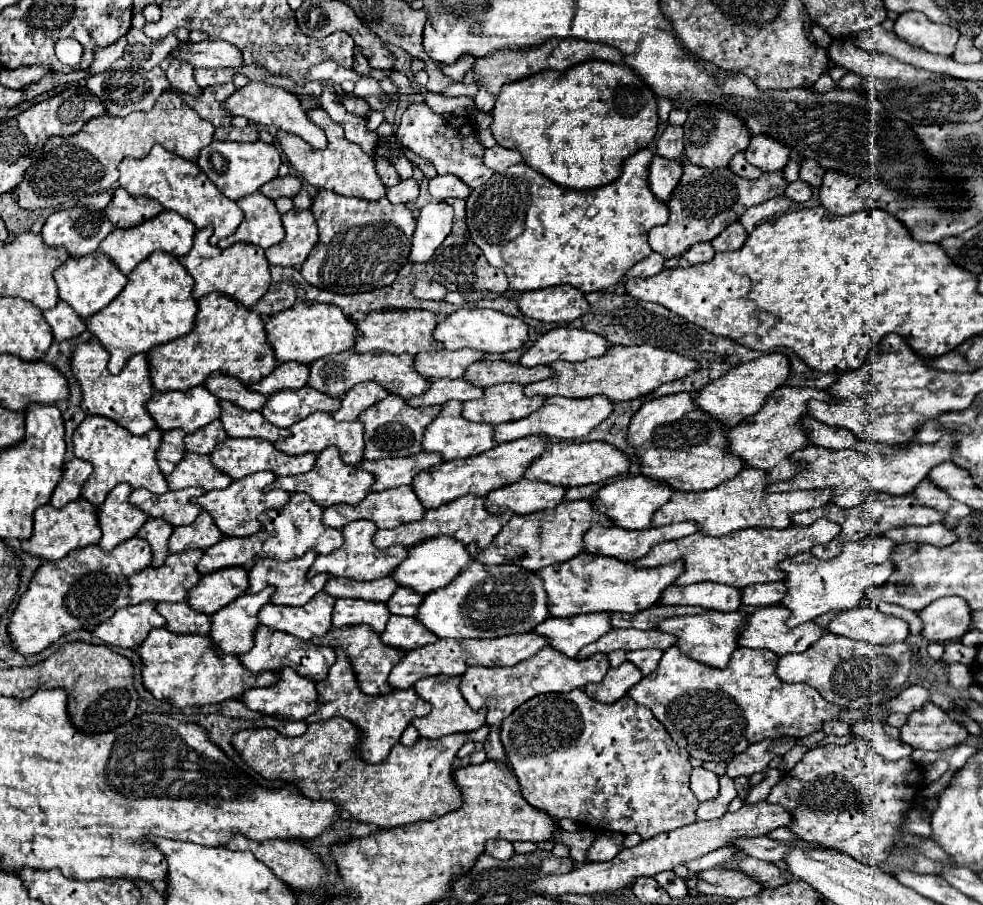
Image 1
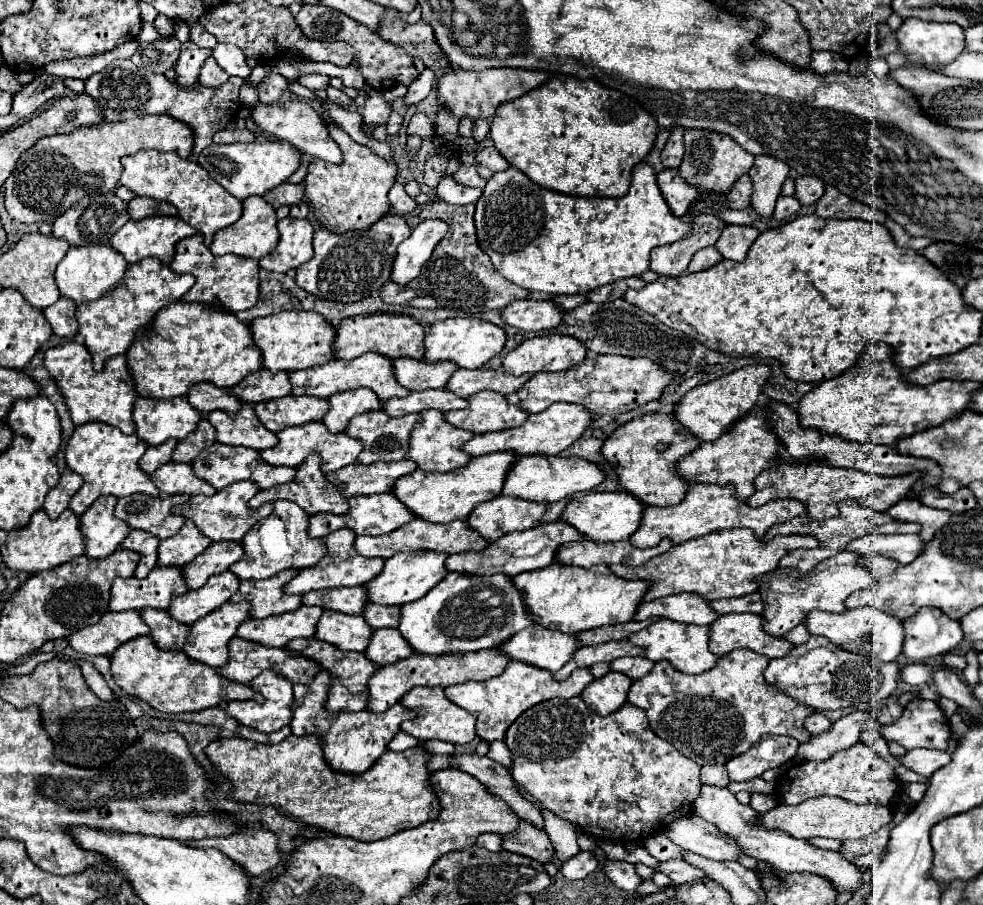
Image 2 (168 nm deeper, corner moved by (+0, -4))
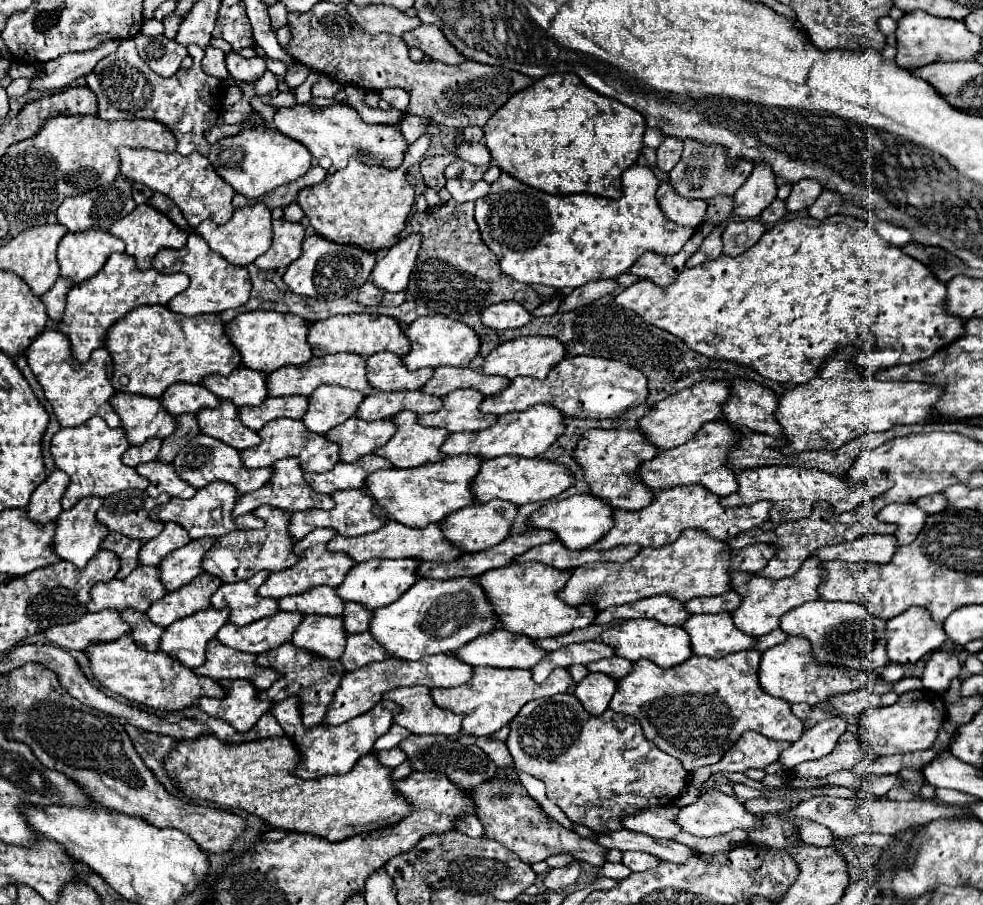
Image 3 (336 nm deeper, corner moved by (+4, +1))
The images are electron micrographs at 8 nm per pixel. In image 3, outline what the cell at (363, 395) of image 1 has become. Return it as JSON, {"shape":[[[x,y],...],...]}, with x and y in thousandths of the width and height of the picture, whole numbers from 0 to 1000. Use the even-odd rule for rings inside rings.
{"shape":[[[327,425],[314,436],[314,452],[306,461],[310,472],[318,478],[331,481],[337,472],[347,470],[361,459],[369,434],[339,425]]]}

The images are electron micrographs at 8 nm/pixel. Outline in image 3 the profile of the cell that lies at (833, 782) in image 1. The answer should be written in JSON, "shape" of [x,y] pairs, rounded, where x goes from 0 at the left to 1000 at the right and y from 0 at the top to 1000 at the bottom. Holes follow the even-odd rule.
{"shape":[[[858,810],[856,817],[851,819],[849,830],[845,830],[843,834],[839,834],[835,839],[819,841],[819,843],[811,845],[807,850],[807,856],[811,856],[811,859],[839,859],[839,856],[845,856],[849,852],[866,850],[878,836],[880,834],[876,830],[876,821],[872,821],[872,812],[870,810]]]}

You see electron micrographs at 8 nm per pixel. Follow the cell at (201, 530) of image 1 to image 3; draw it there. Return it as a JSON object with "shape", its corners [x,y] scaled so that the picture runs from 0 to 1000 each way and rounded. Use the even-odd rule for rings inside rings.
{"shape":[[[168,578],[166,587],[160,593],[156,593],[143,602],[141,622],[160,627],[174,609],[182,607],[184,602],[190,602],[192,598],[194,596],[192,596],[190,587],[182,578]]]}

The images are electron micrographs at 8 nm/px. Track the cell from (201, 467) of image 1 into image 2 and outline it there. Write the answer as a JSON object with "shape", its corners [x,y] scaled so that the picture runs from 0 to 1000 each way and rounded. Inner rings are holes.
{"shape":[[[172,510],[164,515],[160,522],[154,524],[154,530],[162,539],[164,548],[176,548],[176,546],[209,546],[217,548],[221,541],[215,535],[209,535],[204,530],[194,513],[182,513],[182,510]]]}

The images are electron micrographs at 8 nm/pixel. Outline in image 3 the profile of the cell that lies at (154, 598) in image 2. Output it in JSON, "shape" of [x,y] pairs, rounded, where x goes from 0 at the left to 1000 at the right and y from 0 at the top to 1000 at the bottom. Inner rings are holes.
{"shape":[[[141,624],[129,635],[127,640],[113,640],[111,644],[97,644],[91,657],[93,664],[89,666],[91,677],[99,677],[105,673],[137,673],[150,675],[152,669],[164,662],[170,655],[166,644],[162,642],[160,627]]]}

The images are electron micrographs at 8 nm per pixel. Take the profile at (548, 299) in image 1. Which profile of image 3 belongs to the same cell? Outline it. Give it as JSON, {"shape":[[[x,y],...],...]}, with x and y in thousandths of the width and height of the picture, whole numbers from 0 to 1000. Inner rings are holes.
{"shape":[[[518,333],[499,337],[489,346],[491,361],[506,364],[506,366],[528,364],[528,361],[536,359],[538,355],[540,355],[538,344],[534,344],[528,335],[518,335]]]}

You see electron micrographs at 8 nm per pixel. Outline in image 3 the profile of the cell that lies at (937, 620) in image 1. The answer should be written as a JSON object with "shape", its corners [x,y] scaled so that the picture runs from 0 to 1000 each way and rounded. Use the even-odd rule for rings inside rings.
{"shape":[[[927,671],[900,691],[902,726],[906,733],[933,733],[939,724],[953,719],[963,702],[957,688],[949,688],[937,671]]]}

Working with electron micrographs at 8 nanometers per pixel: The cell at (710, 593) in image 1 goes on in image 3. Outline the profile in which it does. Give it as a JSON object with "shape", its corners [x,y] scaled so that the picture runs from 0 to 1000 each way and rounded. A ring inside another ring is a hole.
{"shape":[[[677,657],[650,662],[646,666],[636,666],[620,673],[626,684],[666,684],[674,691],[695,691],[701,677],[697,677],[693,664],[681,662]]]}

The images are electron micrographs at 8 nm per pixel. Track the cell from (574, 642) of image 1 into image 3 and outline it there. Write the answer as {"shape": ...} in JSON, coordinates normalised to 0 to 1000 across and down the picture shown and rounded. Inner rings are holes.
{"shape":[[[502,697],[495,702],[487,702],[475,713],[467,715],[461,724],[479,735],[479,737],[508,737],[508,739],[542,739],[546,728],[554,726],[556,719],[550,719],[548,715],[542,715],[542,708],[530,706],[530,702],[518,702],[516,697]]]}

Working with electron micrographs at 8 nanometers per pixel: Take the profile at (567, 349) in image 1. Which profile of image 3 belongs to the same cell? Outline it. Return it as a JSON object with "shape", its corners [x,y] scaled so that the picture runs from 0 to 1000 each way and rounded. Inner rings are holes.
{"shape":[[[530,372],[522,375],[516,379],[510,379],[504,383],[491,399],[489,408],[493,414],[508,414],[516,419],[524,419],[528,414],[532,417],[544,417],[544,419],[554,419],[556,412],[575,394],[575,383],[567,379],[567,375],[556,375],[556,372]]]}

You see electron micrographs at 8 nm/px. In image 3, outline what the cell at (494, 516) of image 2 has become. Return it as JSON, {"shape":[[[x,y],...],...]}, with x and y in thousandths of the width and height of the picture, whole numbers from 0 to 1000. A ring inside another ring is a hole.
{"shape":[[[504,551],[502,556],[481,556],[473,562],[467,562],[459,569],[455,569],[447,582],[449,582],[449,589],[451,593],[463,602],[467,609],[471,611],[487,611],[487,609],[493,609],[502,602],[508,602],[516,589],[518,589],[518,582],[524,573],[524,567],[526,567],[526,560],[522,560],[520,556],[510,556],[510,551]]]}

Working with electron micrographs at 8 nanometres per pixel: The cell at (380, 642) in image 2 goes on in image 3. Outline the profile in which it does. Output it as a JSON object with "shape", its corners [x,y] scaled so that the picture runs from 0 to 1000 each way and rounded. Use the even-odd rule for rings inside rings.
{"shape":[[[375,697],[353,704],[351,722],[347,724],[347,733],[351,741],[361,741],[365,737],[371,737],[375,733],[390,730],[390,728],[394,728],[394,724],[392,719],[388,719],[388,715],[384,715],[384,710],[379,710],[379,704],[375,702]]]}

